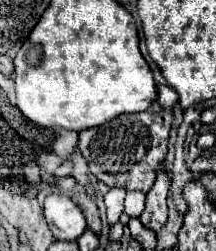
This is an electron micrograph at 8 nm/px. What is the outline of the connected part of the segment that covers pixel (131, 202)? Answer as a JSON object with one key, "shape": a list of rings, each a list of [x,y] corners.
{"shape":[[[128,191],[124,201],[124,213],[130,217],[140,217],[144,211],[144,199],[146,195],[140,191]]]}

